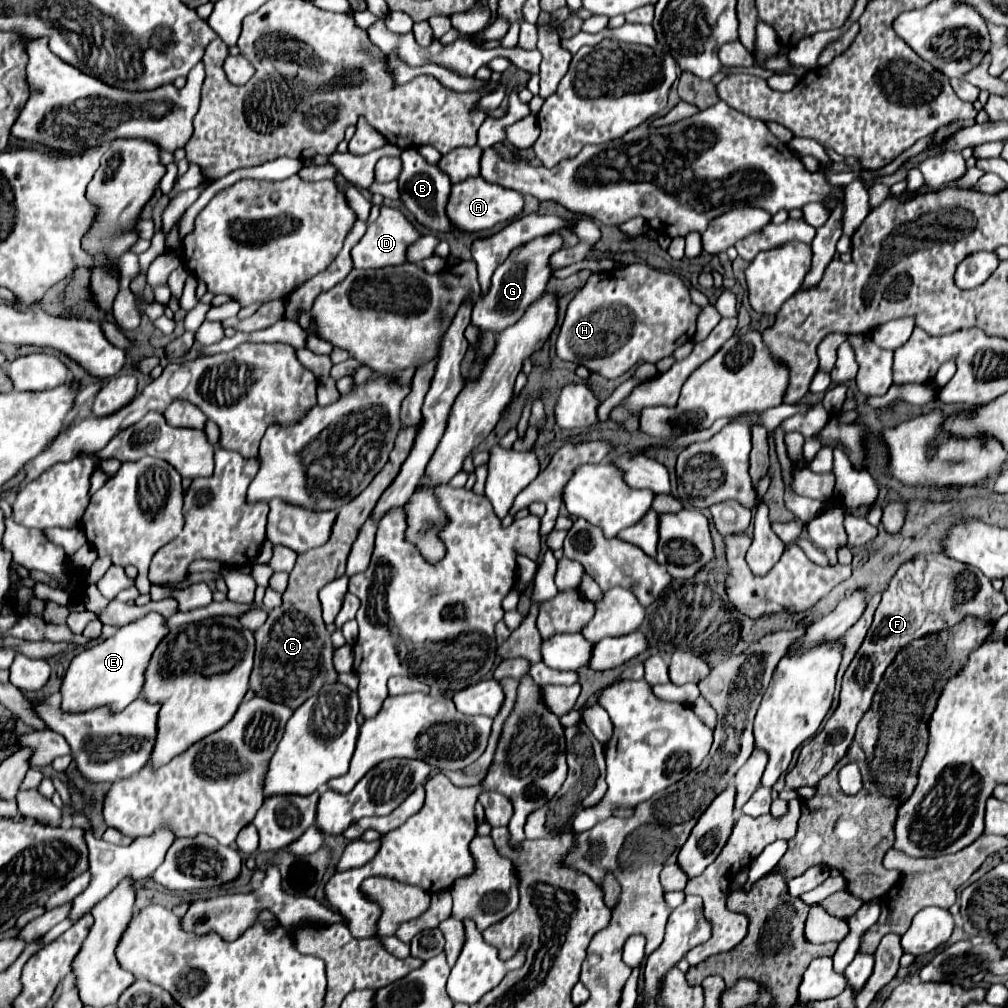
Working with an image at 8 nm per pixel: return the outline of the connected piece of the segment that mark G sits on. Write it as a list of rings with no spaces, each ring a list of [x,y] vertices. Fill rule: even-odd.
[[[555,233],[537,237],[525,245],[519,245],[511,251],[511,255],[497,267],[497,271],[491,277],[491,287],[487,293],[479,295],[475,305],[473,305],[473,319],[471,323],[477,325],[483,331],[493,331],[501,333],[503,329],[511,327],[523,313],[527,311],[529,305],[533,305],[543,293],[551,277],[551,267],[549,267],[549,255],[561,249],[563,239]]]

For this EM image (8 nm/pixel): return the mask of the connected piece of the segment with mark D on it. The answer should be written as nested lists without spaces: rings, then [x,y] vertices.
[[[381,207],[379,219],[367,225],[367,233],[351,251],[353,265],[355,265],[355,269],[381,269],[381,267],[389,267],[389,265],[403,265],[403,263],[407,263],[409,245],[415,243],[417,239],[421,239],[419,229],[399,209]]]

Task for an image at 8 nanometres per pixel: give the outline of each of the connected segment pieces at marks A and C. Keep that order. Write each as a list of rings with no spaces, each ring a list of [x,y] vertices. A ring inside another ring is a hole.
[[[469,177],[461,183],[455,183],[447,203],[449,221],[461,231],[485,231],[497,225],[499,221],[513,219],[523,209],[523,195],[513,189],[503,189],[501,185],[483,181],[483,177]]]
[[[405,429],[399,433],[395,447],[391,451],[391,457],[387,465],[381,469],[379,475],[375,475],[375,481],[353,501],[343,505],[339,509],[339,515],[335,519],[333,531],[329,541],[323,547],[311,549],[307,553],[301,553],[297,557],[297,563],[291,571],[289,587],[285,589],[285,605],[269,611],[267,621],[255,631],[255,667],[251,673],[249,687],[275,703],[285,703],[291,709],[297,709],[307,697],[315,695],[321,685],[331,683],[337,679],[337,671],[333,669],[333,645],[331,645],[331,633],[325,629],[325,623],[321,619],[321,603],[319,603],[319,591],[331,583],[333,579],[341,577],[341,563],[345,569],[347,555],[351,551],[353,541],[357,539],[357,533],[365,519],[375,509],[381,493],[389,487],[389,483],[399,473],[403,461],[407,459],[417,429]]]

